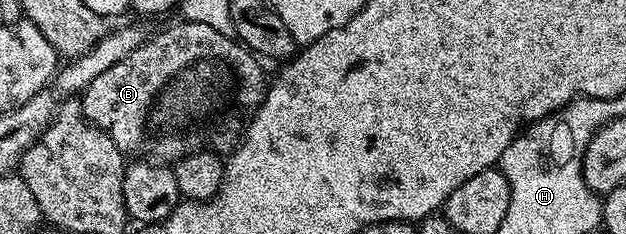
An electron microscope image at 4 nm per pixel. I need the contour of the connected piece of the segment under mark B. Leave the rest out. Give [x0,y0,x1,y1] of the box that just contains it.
[82,20,266,164]

